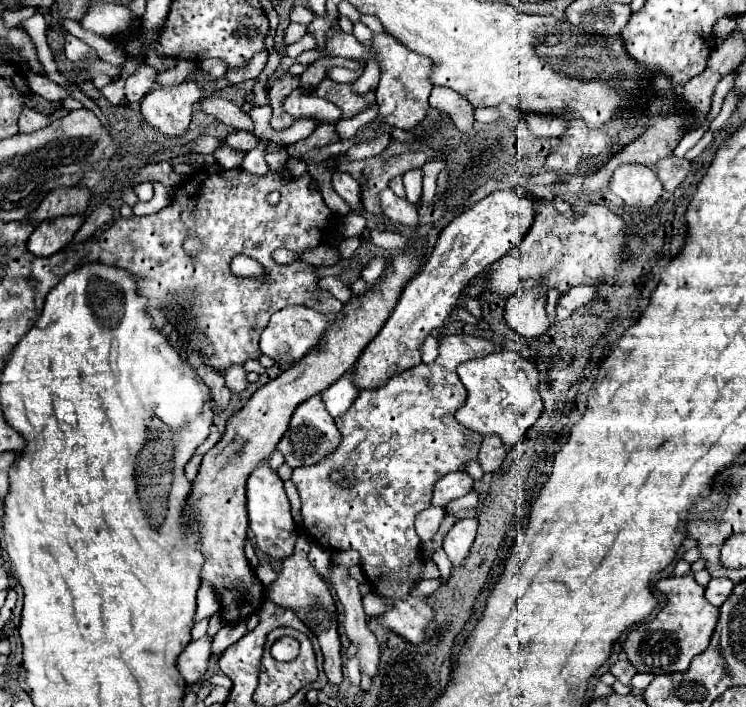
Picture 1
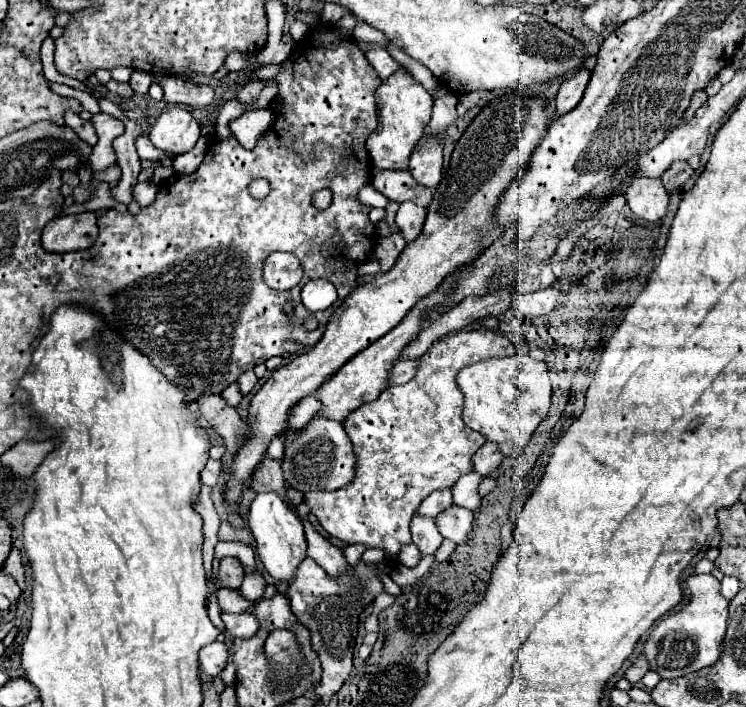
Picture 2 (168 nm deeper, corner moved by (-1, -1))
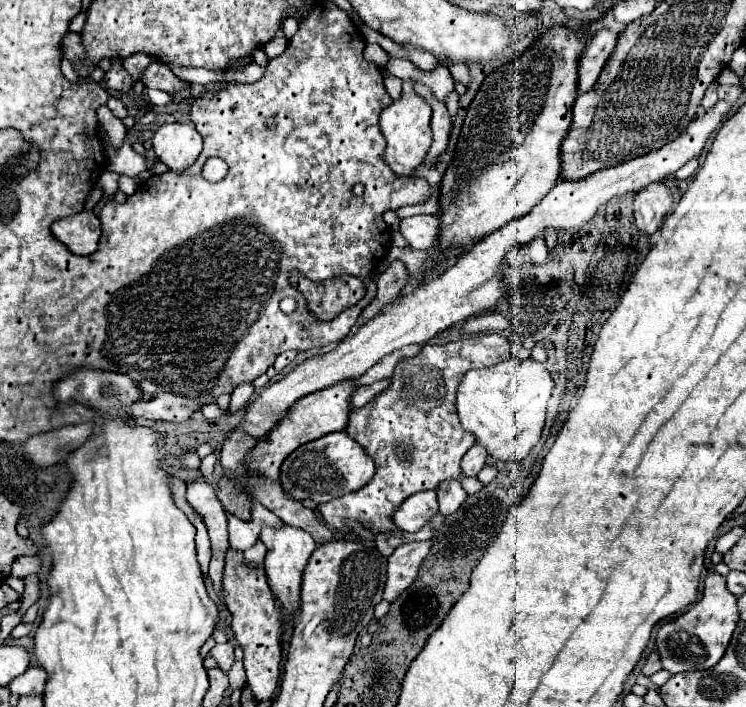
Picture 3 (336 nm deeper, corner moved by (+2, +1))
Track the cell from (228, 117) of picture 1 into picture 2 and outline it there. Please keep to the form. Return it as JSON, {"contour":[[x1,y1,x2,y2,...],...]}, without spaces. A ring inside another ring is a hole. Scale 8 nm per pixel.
{"contour":[[160,77,160,85,164,89,164,101,176,105,190,107,208,107,214,99,214,89,206,85,196,85,190,81,182,81,178,77]]}

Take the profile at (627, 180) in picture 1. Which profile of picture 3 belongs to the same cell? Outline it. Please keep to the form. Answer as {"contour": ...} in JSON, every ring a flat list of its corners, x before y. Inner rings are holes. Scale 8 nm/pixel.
{"contour":[[653,183,635,195,635,223,643,235,653,235,671,211,673,195,667,185]]}

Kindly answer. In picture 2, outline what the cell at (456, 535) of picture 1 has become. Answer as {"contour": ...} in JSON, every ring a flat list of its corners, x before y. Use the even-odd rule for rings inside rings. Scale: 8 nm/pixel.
{"contour":[[452,505,452,507,448,507,448,511,442,511,436,517,436,523,438,523,438,531,446,539,460,545,460,543,468,541,468,535,472,531,472,511]]}

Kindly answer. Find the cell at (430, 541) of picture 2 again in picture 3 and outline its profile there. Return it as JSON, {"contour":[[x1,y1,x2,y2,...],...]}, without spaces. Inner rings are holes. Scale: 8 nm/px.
{"contour":[[431,541,423,543,405,543,395,549,389,557,387,565,387,583,383,591,383,599,393,603,417,577,419,565,431,549]]}

